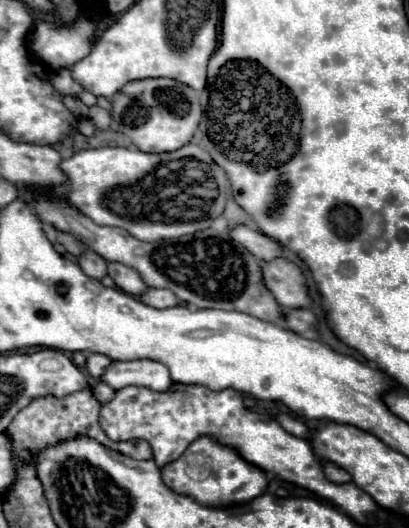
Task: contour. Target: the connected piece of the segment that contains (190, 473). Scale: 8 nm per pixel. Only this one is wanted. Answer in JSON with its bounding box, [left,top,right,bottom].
[162,436,268,506]

